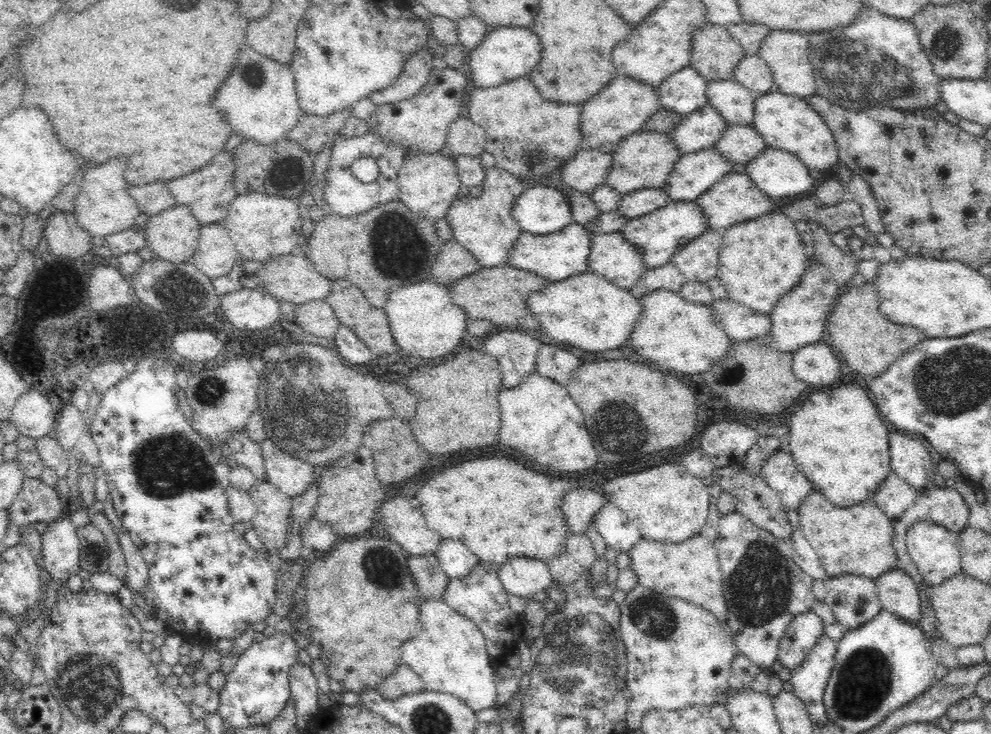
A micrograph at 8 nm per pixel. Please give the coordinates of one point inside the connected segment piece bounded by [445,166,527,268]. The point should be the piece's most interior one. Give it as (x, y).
(483, 225)

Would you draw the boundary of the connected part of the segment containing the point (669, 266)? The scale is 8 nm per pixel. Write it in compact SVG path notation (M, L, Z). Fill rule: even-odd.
M672 261L660 266L660 268L648 269L636 284L629 288L631 295L640 298L649 292L668 290L672 292L679 292L682 285L686 283L686 277L676 268Z

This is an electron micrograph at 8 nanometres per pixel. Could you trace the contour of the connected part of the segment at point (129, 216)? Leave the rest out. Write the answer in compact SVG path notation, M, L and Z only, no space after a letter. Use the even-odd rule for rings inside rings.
M112 158L100 168L92 166L84 172L73 212L79 226L92 237L105 237L132 228L135 224L134 219L141 213L137 209L136 200L127 193L127 186L130 184L122 178L124 168L126 168L126 162L122 162L120 158Z

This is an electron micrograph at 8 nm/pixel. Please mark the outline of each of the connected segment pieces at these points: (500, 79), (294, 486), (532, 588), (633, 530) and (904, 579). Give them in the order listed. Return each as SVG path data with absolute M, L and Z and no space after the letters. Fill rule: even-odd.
M493 27L476 50L468 52L466 71L474 86L490 88L526 76L540 62L542 43L529 27Z
M267 438L260 442L265 465L265 482L272 484L279 492L297 498L309 485L317 480L315 466L276 448Z
M523 556L501 564L497 575L508 595L525 600L532 598L536 592L553 586L548 563Z
M607 502L593 518L594 526L609 549L628 552L641 538L640 530L628 520L627 514Z
M898 568L881 574L875 580L883 609L908 623L918 625L922 615L919 589L903 570Z

